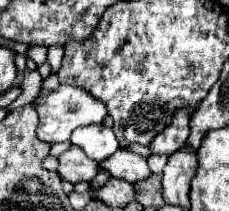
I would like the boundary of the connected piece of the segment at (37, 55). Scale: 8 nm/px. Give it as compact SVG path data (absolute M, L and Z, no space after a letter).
M31 45L27 51L27 57L33 59L37 65L42 65L46 62L48 48L42 45Z

